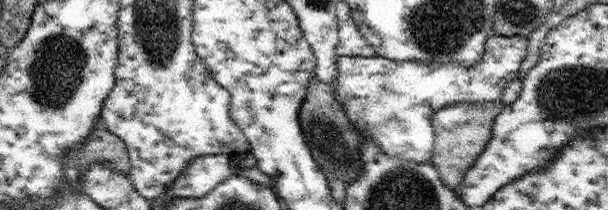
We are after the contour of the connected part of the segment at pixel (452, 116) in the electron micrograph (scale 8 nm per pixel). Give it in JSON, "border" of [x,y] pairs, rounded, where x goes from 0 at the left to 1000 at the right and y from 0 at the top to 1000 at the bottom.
{"border":[[[824,476],[811,486],[776,486],[730,510],[714,538],[711,595],[717,624],[717,690],[707,767],[720,810],[727,876],[748,914],[757,900],[765,824],[781,786],[786,743],[809,662],[813,567],[829,524]]]}

